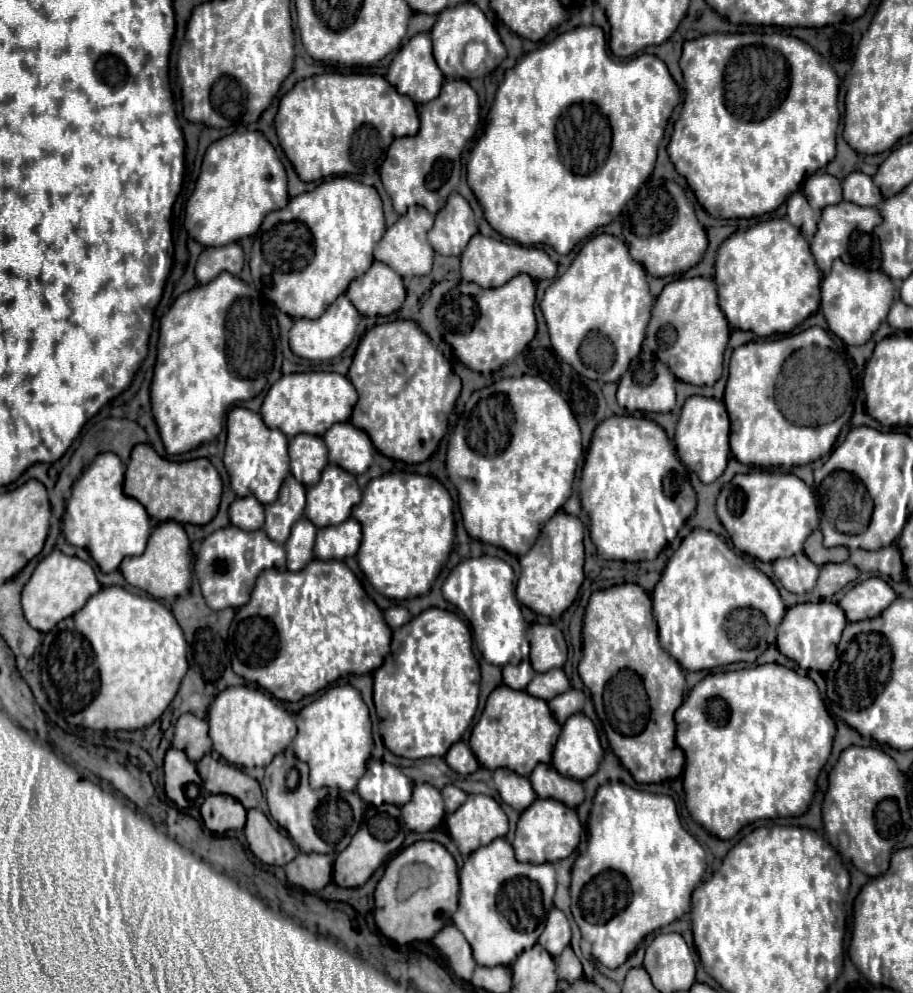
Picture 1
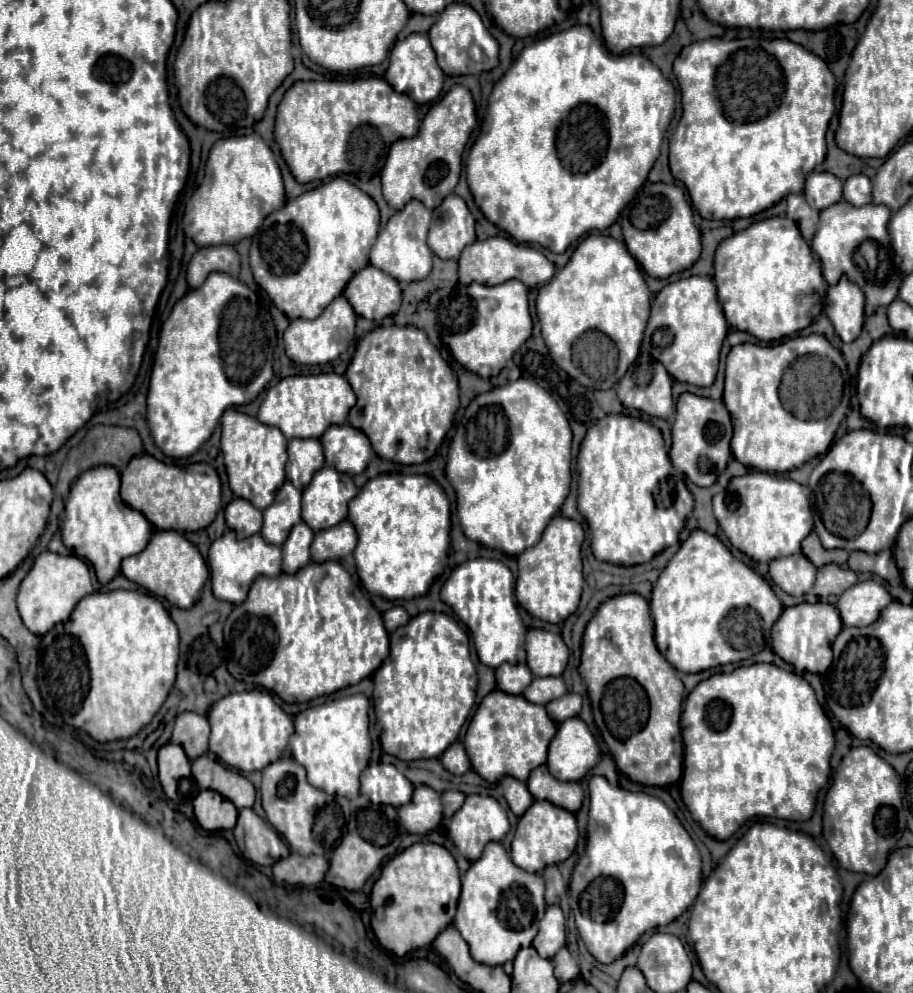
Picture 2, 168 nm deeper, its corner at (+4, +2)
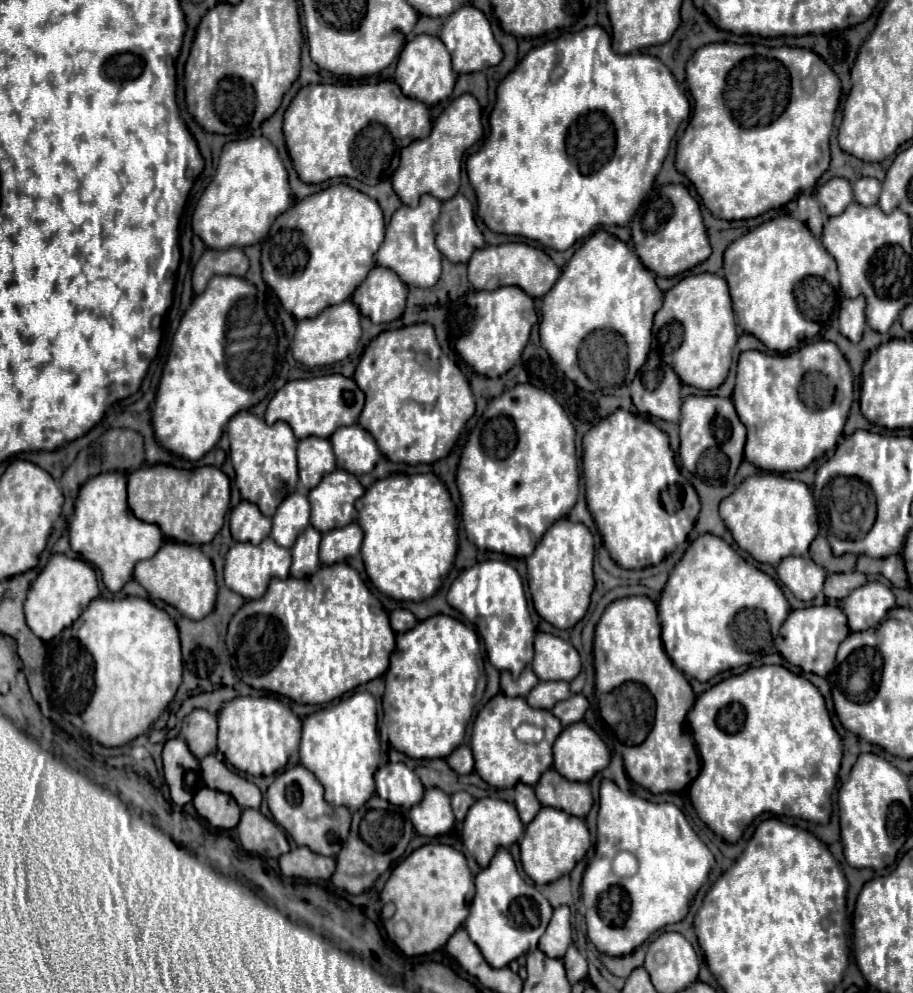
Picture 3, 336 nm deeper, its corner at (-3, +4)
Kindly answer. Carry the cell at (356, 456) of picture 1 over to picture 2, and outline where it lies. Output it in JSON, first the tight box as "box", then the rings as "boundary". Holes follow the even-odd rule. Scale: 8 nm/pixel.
{"box":[321,424,371,476],"boundary":[[[349,424],[331,426],[321,436],[321,444],[325,448],[325,464],[333,466],[337,472],[355,476],[369,464],[371,442],[361,430]]]}

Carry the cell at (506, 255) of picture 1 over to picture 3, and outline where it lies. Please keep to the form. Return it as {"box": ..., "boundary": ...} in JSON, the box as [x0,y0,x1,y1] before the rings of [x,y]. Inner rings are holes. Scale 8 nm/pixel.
{"box":[468,242,560,298],"boundary":[[[506,242],[498,246],[484,246],[474,250],[472,258],[468,260],[468,280],[476,290],[496,290],[502,286],[520,286],[532,298],[544,296],[552,284],[558,280],[560,268],[552,262],[552,258],[524,242]]]}

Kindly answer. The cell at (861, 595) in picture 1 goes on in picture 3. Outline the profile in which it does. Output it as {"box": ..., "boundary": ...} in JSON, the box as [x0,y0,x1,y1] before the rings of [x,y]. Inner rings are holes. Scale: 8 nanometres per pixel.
{"box":[840,582,896,632],"boundary":[[[868,582],[852,590],[850,596],[840,602],[840,608],[844,610],[852,632],[868,630],[880,624],[886,618],[888,610],[894,606],[896,598],[892,590],[882,582]]]}

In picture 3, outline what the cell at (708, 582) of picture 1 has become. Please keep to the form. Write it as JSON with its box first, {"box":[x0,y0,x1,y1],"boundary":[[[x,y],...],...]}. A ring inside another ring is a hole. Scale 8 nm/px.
{"box":[657,534,790,682],"boundary":[[[714,534],[698,536],[688,546],[682,560],[674,566],[668,578],[670,578],[670,586],[666,582],[657,603],[661,639],[670,660],[686,676],[706,682],[718,672],[724,672],[742,664],[750,664],[774,650],[774,636],[780,630],[780,624],[786,620],[790,606],[780,586],[768,574],[748,564],[722,538]]]}

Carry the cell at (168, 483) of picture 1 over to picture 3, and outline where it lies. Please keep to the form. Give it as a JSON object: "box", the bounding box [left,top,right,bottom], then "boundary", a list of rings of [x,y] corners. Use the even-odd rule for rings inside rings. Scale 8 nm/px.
{"box":[128,464,230,544],"boundary":[[[168,464],[142,466],[128,474],[128,504],[136,518],[160,526],[166,538],[204,544],[210,542],[224,524],[226,510],[230,508],[230,480],[214,466],[194,470],[180,470]]]}

